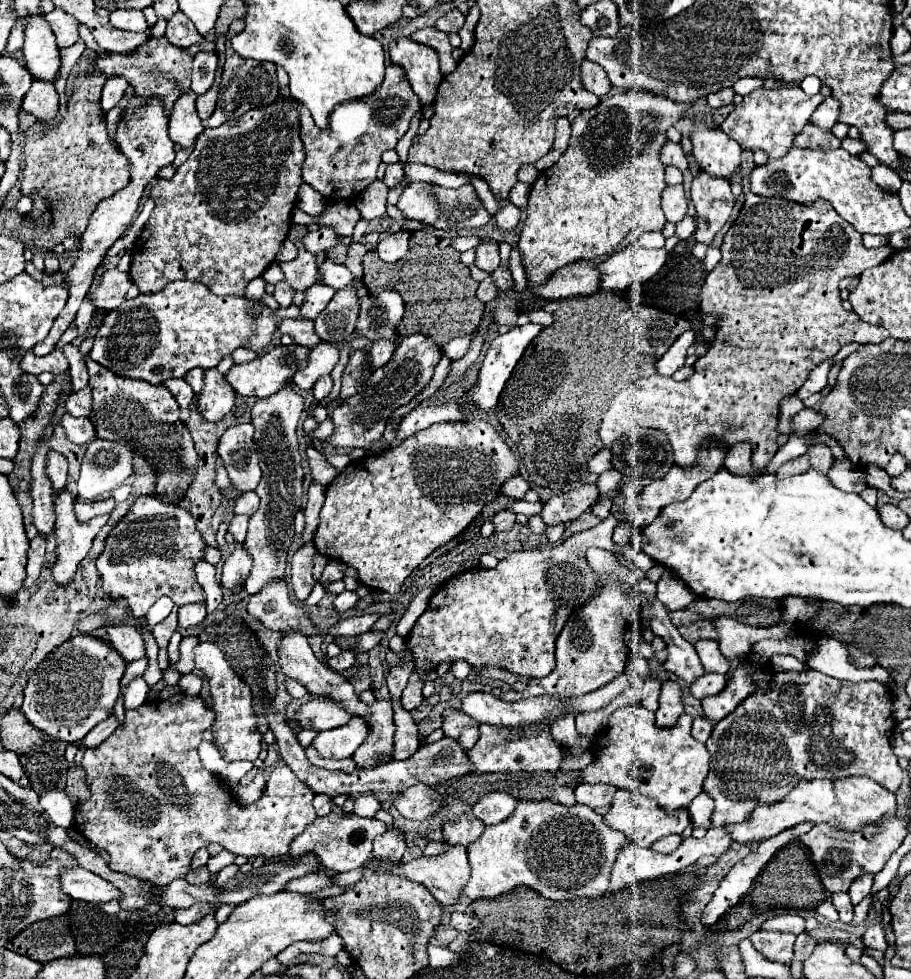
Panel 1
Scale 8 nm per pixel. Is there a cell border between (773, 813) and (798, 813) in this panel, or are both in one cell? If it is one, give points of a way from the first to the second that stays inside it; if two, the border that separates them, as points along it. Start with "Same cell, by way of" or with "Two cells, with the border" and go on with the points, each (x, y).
Same cell, by way of (786, 813)

